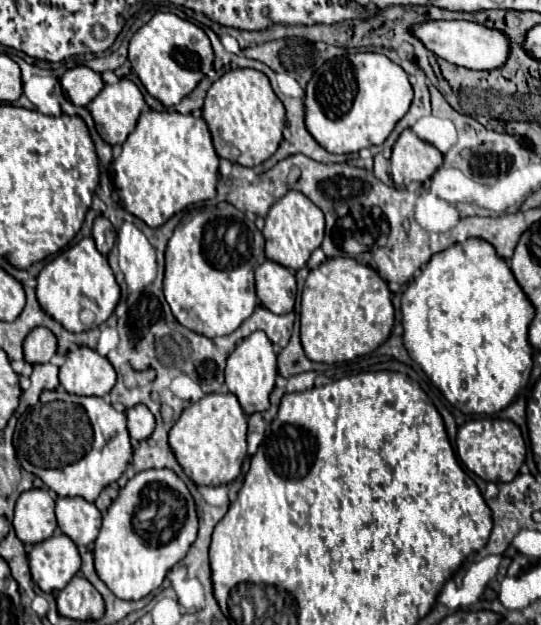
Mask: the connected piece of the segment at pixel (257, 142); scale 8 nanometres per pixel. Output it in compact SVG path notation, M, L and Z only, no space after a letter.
M235 69L227 71L209 87L203 105L203 119L209 125L213 147L219 157L243 167L255 167L277 151L283 139L281 131L285 129L285 107L261 71Z

